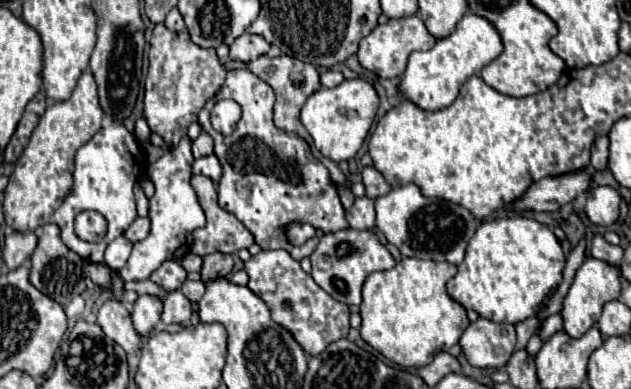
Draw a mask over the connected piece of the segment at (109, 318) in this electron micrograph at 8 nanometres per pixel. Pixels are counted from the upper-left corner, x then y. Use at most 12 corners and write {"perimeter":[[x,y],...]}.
{"perimeter":[[116,299],[104,301],[98,325],[132,355],[140,335],[130,311]]}

